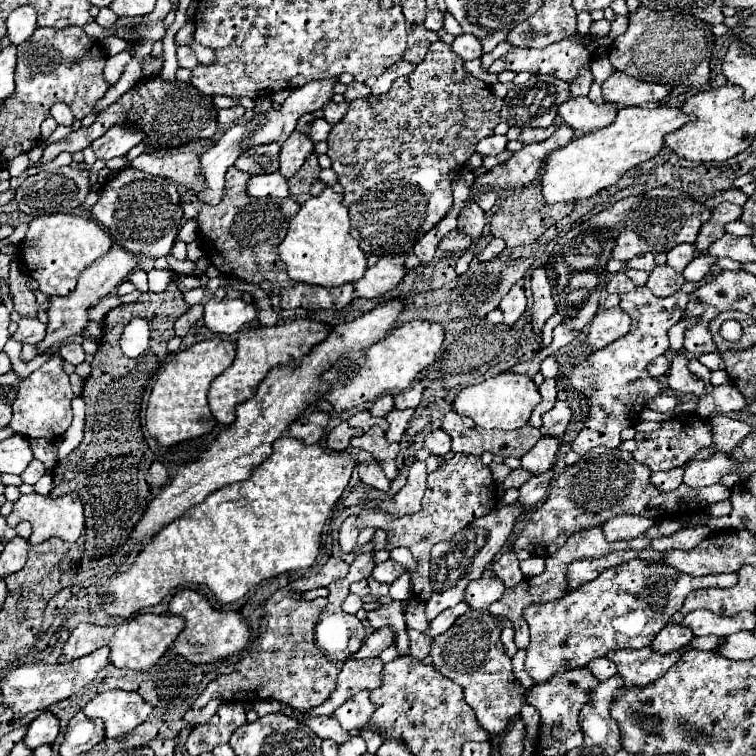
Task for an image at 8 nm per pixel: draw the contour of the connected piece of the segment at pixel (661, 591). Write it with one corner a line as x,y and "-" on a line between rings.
640,558
608,568
596,580
582,584
564,598
524,608
524,618
530,626
530,646
526,648
524,662
526,672
534,682
546,682
554,672
582,668
592,658
602,658
610,650
650,646
692,590
732,588
736,582
736,574
692,578
676,568

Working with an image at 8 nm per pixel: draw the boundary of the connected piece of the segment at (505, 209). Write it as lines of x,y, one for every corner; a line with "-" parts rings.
530,184
504,200
504,204
494,212
490,220
490,230
496,238
502,238
506,246
524,246
534,242
538,236
542,236
560,218
568,216
572,212
572,206
574,204
552,204
552,206
542,204
542,192
538,184

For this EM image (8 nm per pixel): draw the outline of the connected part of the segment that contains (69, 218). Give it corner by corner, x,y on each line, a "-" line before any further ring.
48,214
38,216
28,224
24,242
20,244
20,258
34,280
38,280
44,294
66,296
74,290
80,272
94,260
108,254
112,248
112,237
108,236
94,220
74,214

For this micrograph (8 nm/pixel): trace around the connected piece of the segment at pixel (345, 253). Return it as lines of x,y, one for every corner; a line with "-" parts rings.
330,188
302,204
300,212
290,220
288,232
278,246
278,254
286,264
290,278
318,286
342,286
356,282
368,268
358,240
350,236
350,218
348,208
342,206
342,194
334,194

